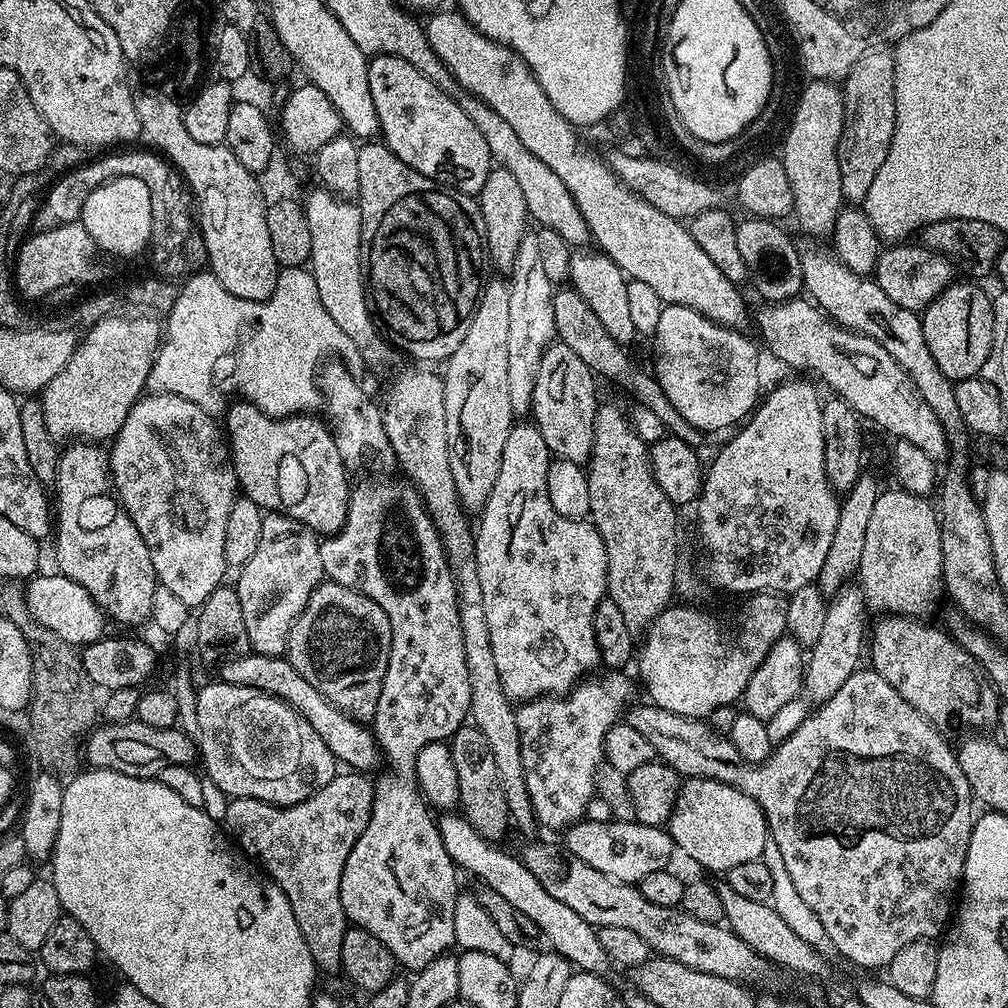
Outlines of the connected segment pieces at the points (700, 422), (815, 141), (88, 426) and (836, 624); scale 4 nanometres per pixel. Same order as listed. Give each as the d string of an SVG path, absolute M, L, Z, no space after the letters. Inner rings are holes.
M677 304L665 305L661 320L652 337L654 343L654 364L652 366L664 394L685 420L692 426L712 434L718 428L741 423L754 409L760 398L760 362L752 341L739 329L724 325L698 314L690 307Z
M813 80L804 86L796 104L796 113L792 116L792 125L784 136L784 153L779 153L778 159L784 164L786 178L790 178L794 220L800 223L801 230L809 237L828 238L832 235L841 208L846 204L842 194L842 170L838 170L838 142L844 129L844 93L839 83L830 80Z
M109 314L79 337L74 354L62 370L58 370L55 378L42 390L39 397L42 414L46 416L46 430L57 442L108 442L122 430L122 422L126 422L126 414L148 388L148 375L152 363L156 360L156 352L160 349L162 328L151 320L151 315L115 316Z
M844 583L828 600L828 613L822 635L818 637L816 644L811 645L804 669L804 692L813 705L819 706L834 698L834 694L838 694L838 690L846 686L846 678L850 678L850 674L854 674L861 667L860 655L863 652L865 655L866 652L864 616L866 617L866 605L859 583Z

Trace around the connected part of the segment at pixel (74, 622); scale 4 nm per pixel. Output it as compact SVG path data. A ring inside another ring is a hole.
M37 574L27 581L24 602L28 606L28 613L36 619L46 630L52 630L62 638L62 642L73 646L92 644L105 635L104 623L106 617L100 608L90 598L90 594L81 584L59 574L44 576Z

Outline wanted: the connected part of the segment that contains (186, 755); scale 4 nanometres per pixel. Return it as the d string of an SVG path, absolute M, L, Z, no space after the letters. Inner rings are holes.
M135 718L120 723L101 723L89 731L82 744L82 756L94 768L109 768L118 774L142 776L145 778L159 777L166 766L192 766L197 763L198 749L195 739L179 727L155 728L146 726Z

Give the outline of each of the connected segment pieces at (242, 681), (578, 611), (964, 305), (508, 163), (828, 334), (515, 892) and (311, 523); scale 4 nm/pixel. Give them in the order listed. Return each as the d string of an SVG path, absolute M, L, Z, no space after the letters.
M253 652L240 654L221 666L219 679L223 683L258 689L259 692L270 693L271 696L286 701L296 712L302 714L310 722L337 761L349 769L368 772L370 771L368 769L374 767L376 762L379 763L379 748L371 729L334 707L324 695L310 685L310 682L294 670L287 657L258 655Z
M528 422L513 423L510 438L506 438L506 446L502 450L502 466L498 466L498 479L494 482L494 490L490 490L490 498L479 513L480 528L475 529L476 565L478 566L478 582L482 585L482 606L486 610L486 623L490 625L490 647L494 650L494 662L498 665L498 678L502 678L504 693L513 702L534 700L538 696L564 694L577 682L589 675L592 667L600 664L600 651L596 641L596 611L608 595L608 559L606 546L598 534L598 530L587 519L571 520L562 518L554 506L550 506L550 494L546 494L546 470L552 464L553 453L549 452L546 442L542 442L542 434Z
M949 284L946 291L938 294L922 312L922 330L926 334L926 346L934 354L934 362L942 374L954 382L971 376L980 376L986 358L994 346L993 297L987 296L976 284Z
M464 94L459 97L459 101L462 110L466 110L470 122L478 126L486 146L490 146L493 161L499 167L510 170L510 174L514 174L514 179L517 180L526 198L529 217L539 227L554 230L554 234L562 234L562 238L570 246L587 245L584 243L589 243L590 240L588 223L582 216L582 210L578 210L570 190L566 190L566 182L562 182L562 178L558 178L558 174L554 174L554 170L550 170L546 162L534 158L534 154L530 154L530 150L522 146L522 141L518 139L518 134L514 134L512 127L498 114L494 114L494 110L490 110L490 106L486 106L477 96Z
M808 298L783 300L780 304L765 303L754 320L760 323L764 344L784 364L792 368L810 370L821 376L835 395L857 412L865 421L873 420L880 428L885 428L896 440L914 442L930 458L937 462L947 457L948 439L934 418L934 410L922 402L918 386L902 370L878 342L869 336L862 336L841 328L827 319L815 303Z
M444 814L439 817L440 837L442 846L446 846L446 854L455 862L457 869L470 872L477 876L481 885L494 890L494 894L502 894L510 906L520 913L524 920L529 920L538 925L542 930L547 947L557 952L559 956L565 956L581 972L593 972L595 976L604 976L607 968L610 968L610 957L608 951L602 946L600 934L593 928L586 918L580 917L570 906L558 902L542 887L542 882L526 870L523 859L519 855L511 856L503 852L495 843L483 840L474 826L463 814Z
M247 402L229 403L226 408L227 416L226 439L231 449L239 491L260 509L269 513L280 512L283 516L294 518L321 537L332 536L340 531L348 513L350 472L342 462L342 454L338 454L338 446L334 446L332 432L325 421L315 420L315 415L312 414L267 416L262 410L258 410L258 406Z

